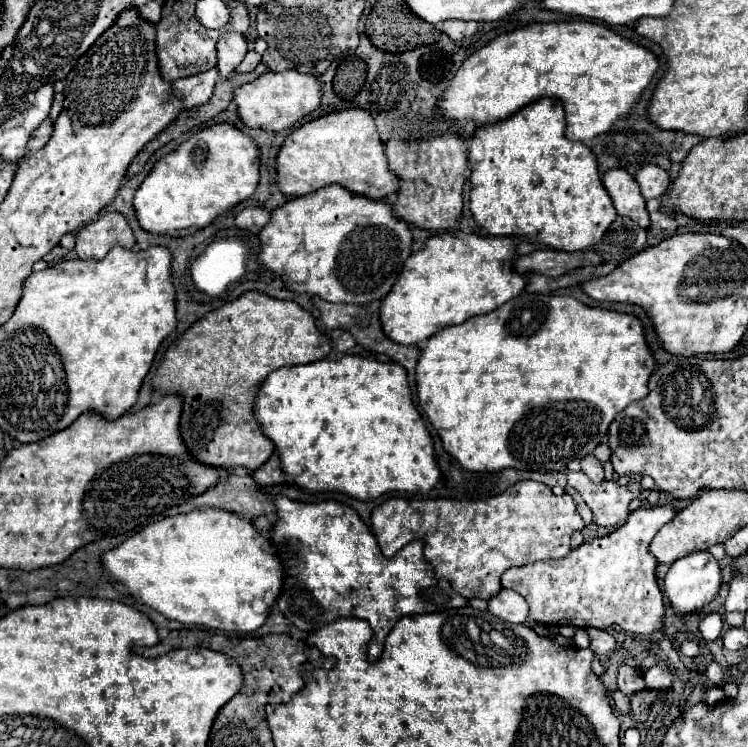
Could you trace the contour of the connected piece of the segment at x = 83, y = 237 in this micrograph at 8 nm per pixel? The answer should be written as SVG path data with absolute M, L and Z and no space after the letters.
M120 212L100 214L96 222L88 222L76 232L78 258L104 258L110 248L124 246L136 250L136 238L128 226L128 218Z

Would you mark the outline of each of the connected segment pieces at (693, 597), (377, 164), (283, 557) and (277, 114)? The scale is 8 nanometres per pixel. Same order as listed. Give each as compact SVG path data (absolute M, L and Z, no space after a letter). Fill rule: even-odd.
M696 550L696 554L686 554L684 558L676 560L664 576L664 592L676 614L688 614L704 604L712 602L722 586L722 574L718 560L708 550Z
M346 108L312 120L290 134L278 154L278 188L286 196L304 196L318 188L340 184L350 192L370 198L386 198L398 190L396 176L388 170L384 144L376 132L370 112ZM284 162L290 166L284 166Z
M274 494L272 504L276 506L278 518L270 530L270 544L274 546L286 572L282 592L276 604L282 610L282 614L290 618L302 632L312 632L328 624L332 620L332 608L338 610L338 616L366 618L374 632L368 646L368 660L374 662L382 654L382 648L378 646L384 644L388 632L402 616L436 612L436 586L438 586L438 612L466 606L466 598L454 592L446 580L436 582L436 576L432 574L430 566L424 562L422 540L412 540L394 558L384 558L374 534L366 530L356 510L346 504L340 504L334 500L318 502L318 504L304 504L304 502L290 500L282 494Z
M296 70L284 72L266 72L258 76L254 82L240 86L234 92L234 102L238 104L238 112L242 120L250 128L262 128L268 132L280 132L298 124L306 114L320 108L322 88L312 74L300 74Z

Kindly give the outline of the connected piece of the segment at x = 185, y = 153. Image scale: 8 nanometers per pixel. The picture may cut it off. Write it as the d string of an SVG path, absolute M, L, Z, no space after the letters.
M230 122L208 126L174 152L158 160L136 190L134 208L140 226L152 234L190 236L216 216L250 198L260 180L260 148Z

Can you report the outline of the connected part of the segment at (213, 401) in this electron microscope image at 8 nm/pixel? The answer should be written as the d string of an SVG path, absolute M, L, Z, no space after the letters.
M250 290L244 292L240 298L236 298L234 302L228 302L212 310L198 322L194 322L192 328L188 328L184 336L180 336L176 344L168 348L162 364L156 370L152 384L154 390L162 394L180 394L184 398L180 430L188 450L200 462L220 468L244 466L248 470L256 470L274 452L274 444L268 440L268 436L264 436L254 416L254 398L260 384L266 380L270 372L278 368L310 364L326 358L330 352L332 340L318 330L316 320L310 312L306 312L292 300L278 300L262 292Z

